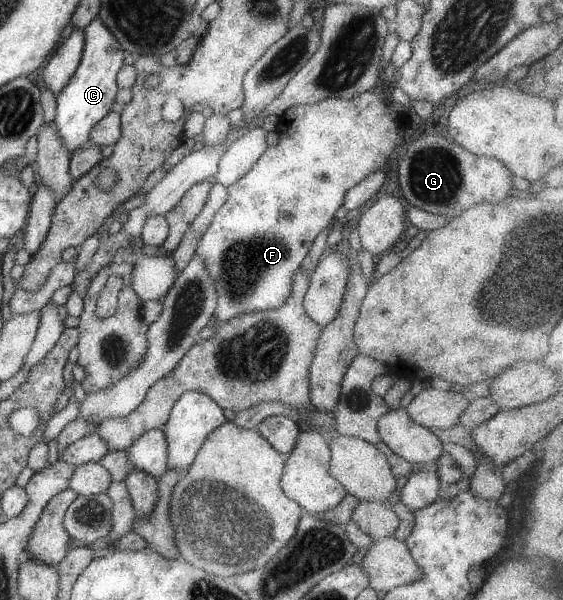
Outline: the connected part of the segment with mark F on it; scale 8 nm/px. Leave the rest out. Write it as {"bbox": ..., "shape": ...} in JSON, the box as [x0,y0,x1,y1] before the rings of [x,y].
{"bbox":[194,89,398,324],"shape":[[[371,89],[348,100],[327,98],[317,103],[295,104],[288,107],[276,123],[275,130],[279,134],[278,142],[275,145],[266,146],[265,151],[259,156],[259,159],[255,160],[255,163],[252,164],[251,169],[243,177],[226,186],[227,199],[215,212],[212,222],[208,223],[203,235],[200,235],[199,243],[196,243],[194,251],[194,255],[197,254],[200,258],[203,258],[208,276],[215,283],[216,306],[212,316],[215,324],[223,323],[237,314],[278,308],[285,301],[290,292],[291,274],[294,274],[294,271],[300,267],[300,263],[305,255],[307,255],[315,236],[323,228],[327,228],[333,221],[333,214],[341,207],[345,192],[354,185],[357,185],[366,175],[381,169],[382,165],[385,165],[389,154],[393,151],[395,139],[397,139],[396,127],[398,123],[395,117],[389,115],[386,100],[379,90]]]}

